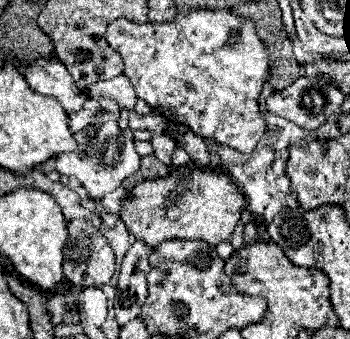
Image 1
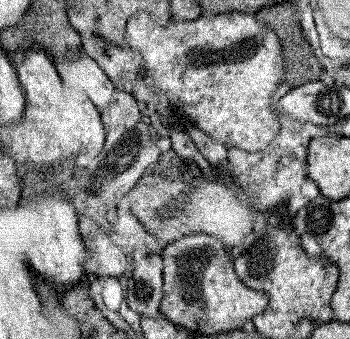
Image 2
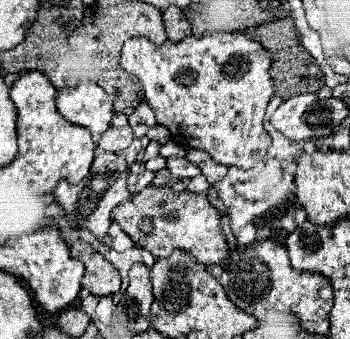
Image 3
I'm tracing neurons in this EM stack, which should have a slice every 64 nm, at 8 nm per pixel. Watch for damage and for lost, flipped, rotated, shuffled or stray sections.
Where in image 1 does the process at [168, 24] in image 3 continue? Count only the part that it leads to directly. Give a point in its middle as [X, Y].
[161, 9]

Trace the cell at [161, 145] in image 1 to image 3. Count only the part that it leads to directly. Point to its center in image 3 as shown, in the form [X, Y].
[181, 168]

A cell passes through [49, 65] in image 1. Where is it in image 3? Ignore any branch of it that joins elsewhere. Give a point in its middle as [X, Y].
[88, 106]

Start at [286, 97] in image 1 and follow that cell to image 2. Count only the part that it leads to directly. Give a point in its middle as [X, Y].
[324, 104]

